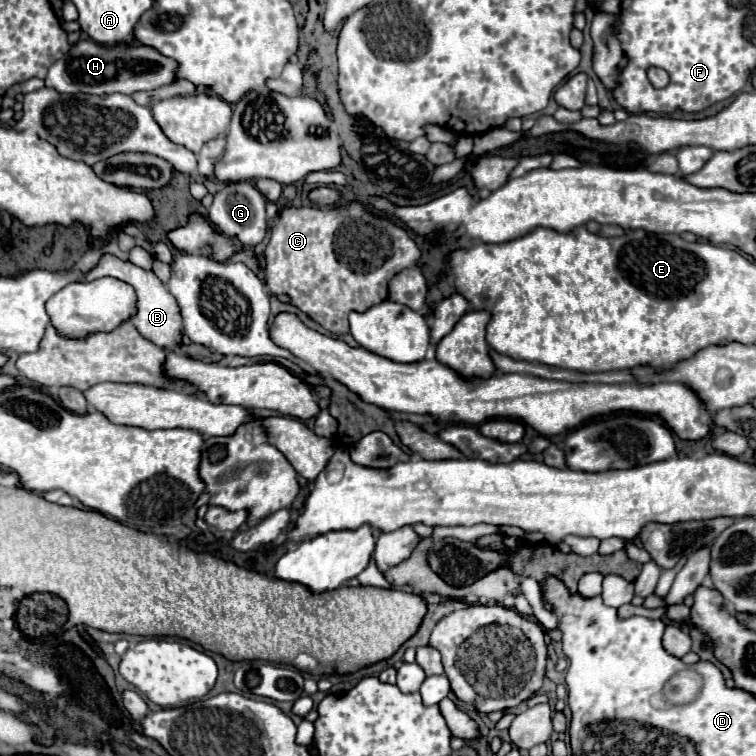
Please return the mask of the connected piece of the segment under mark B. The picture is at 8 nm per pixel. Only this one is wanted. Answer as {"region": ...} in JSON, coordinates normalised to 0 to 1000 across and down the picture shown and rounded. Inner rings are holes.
{"region":[[[138,339],[130,352],[124,352],[116,362],[114,370],[122,373],[127,368],[153,368],[167,376],[172,376],[180,384],[180,415],[172,421],[172,426],[180,431],[180,437],[206,458],[212,458],[217,466],[235,466],[241,460],[241,447],[243,447],[243,426],[238,421],[238,407],[235,399],[228,394],[228,389],[220,384],[220,378],[204,365],[204,360],[188,357],[172,347],[161,347],[153,339]]]}

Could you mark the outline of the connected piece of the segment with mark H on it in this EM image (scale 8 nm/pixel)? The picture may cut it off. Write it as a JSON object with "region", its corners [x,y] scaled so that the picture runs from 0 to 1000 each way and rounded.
{"region":[[[106,53],[90,71],[74,79],[61,101],[61,114],[79,114],[85,124],[175,124],[185,119],[204,119],[230,108],[233,82],[214,74],[198,61],[132,61],[122,53]]]}

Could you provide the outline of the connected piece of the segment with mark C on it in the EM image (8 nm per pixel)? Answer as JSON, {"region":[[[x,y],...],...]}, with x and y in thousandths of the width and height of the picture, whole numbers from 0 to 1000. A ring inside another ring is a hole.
{"region":[[[466,265],[463,270],[458,272],[447,272],[447,275],[415,275],[415,272],[397,272],[397,275],[389,275],[389,272],[378,272],[370,278],[360,304],[357,304],[357,317],[354,317],[354,325],[352,325],[352,378],[360,389],[378,389],[384,394],[384,402],[392,405],[394,410],[399,410],[402,415],[407,415],[415,426],[421,426],[426,434],[437,437],[439,442],[460,442],[460,415],[466,410],[471,413],[481,413],[481,410],[489,410],[492,405],[513,397],[513,373],[532,357],[537,354],[548,354],[556,344],[556,331],[553,325],[548,323],[548,317],[537,310],[534,302],[524,299],[521,294],[511,291],[511,288],[503,288],[497,283],[492,283],[489,278],[484,278],[481,270],[476,270],[474,265]]]}

